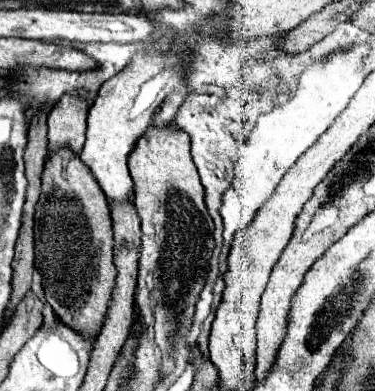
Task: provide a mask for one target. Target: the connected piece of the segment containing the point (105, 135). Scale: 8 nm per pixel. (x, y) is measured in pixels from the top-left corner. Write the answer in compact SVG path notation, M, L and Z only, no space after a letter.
M186 32L176 38L170 50L146 48L132 56L132 62L114 78L102 84L94 104L88 112L88 130L86 144L80 154L80 160L88 166L98 186L102 188L108 204L122 204L132 200L134 180L128 172L128 156L134 150L136 142L146 134L150 126L164 128L174 120L182 98L188 92L184 64L180 54L196 46L196 32Z

